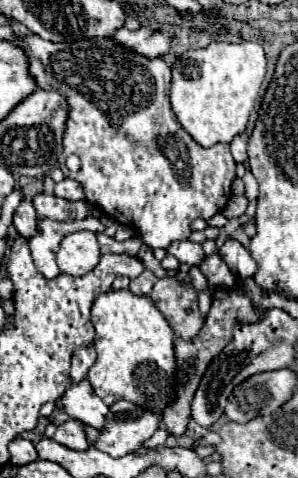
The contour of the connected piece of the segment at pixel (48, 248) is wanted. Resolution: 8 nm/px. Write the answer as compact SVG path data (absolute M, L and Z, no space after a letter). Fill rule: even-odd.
M40 218L40 234L34 236L28 244L30 244L30 252L34 258L34 264L38 268L38 272L52 280L56 276L60 276L60 268L56 264L56 252L60 246L60 240L76 230L90 230L90 232L102 232L104 226L98 218L86 218L80 222L56 222L56 220L48 220L48 218Z

